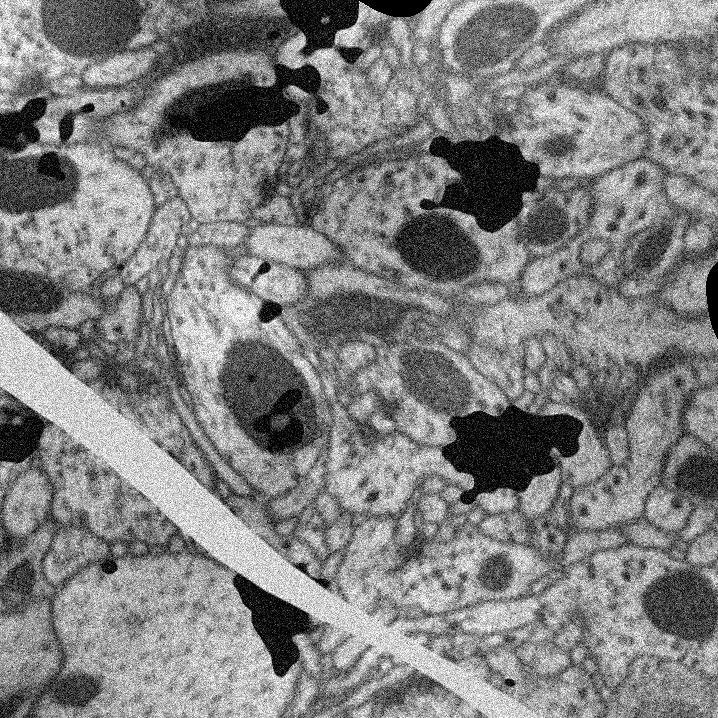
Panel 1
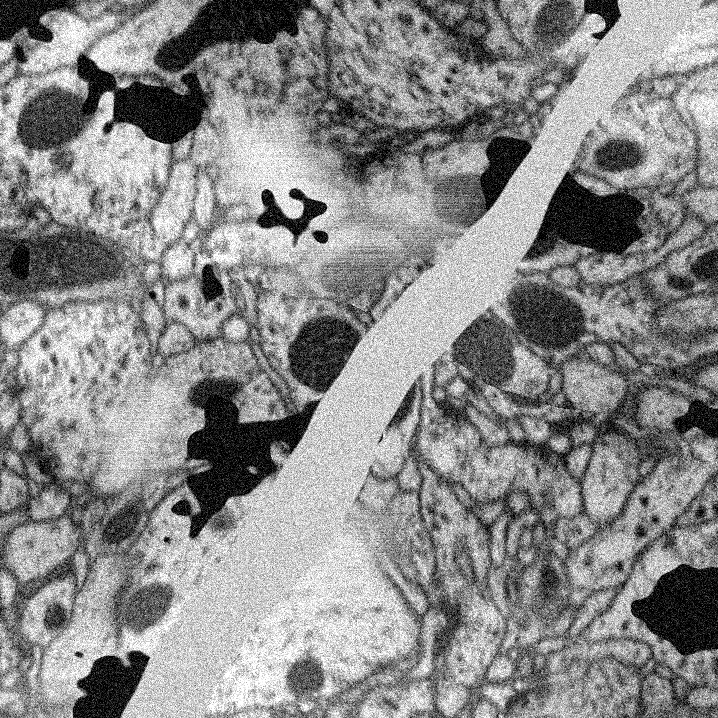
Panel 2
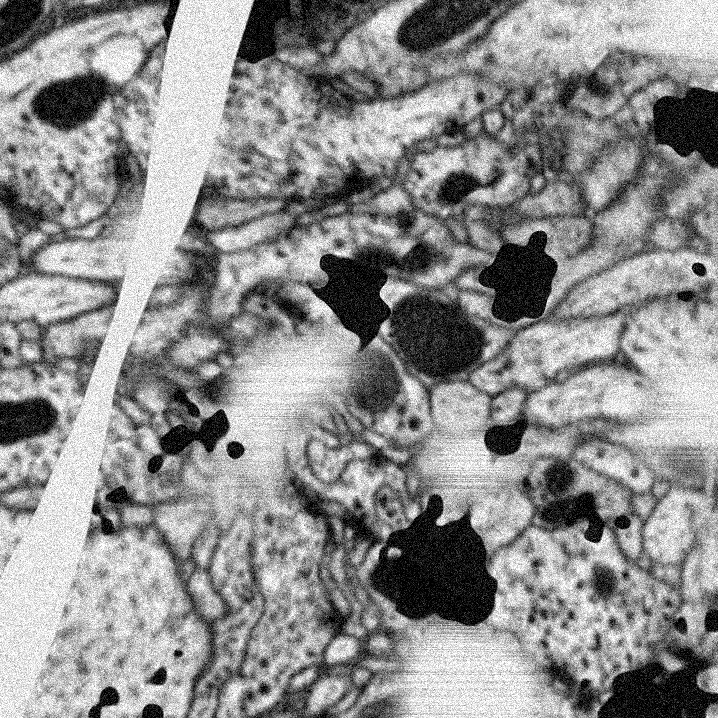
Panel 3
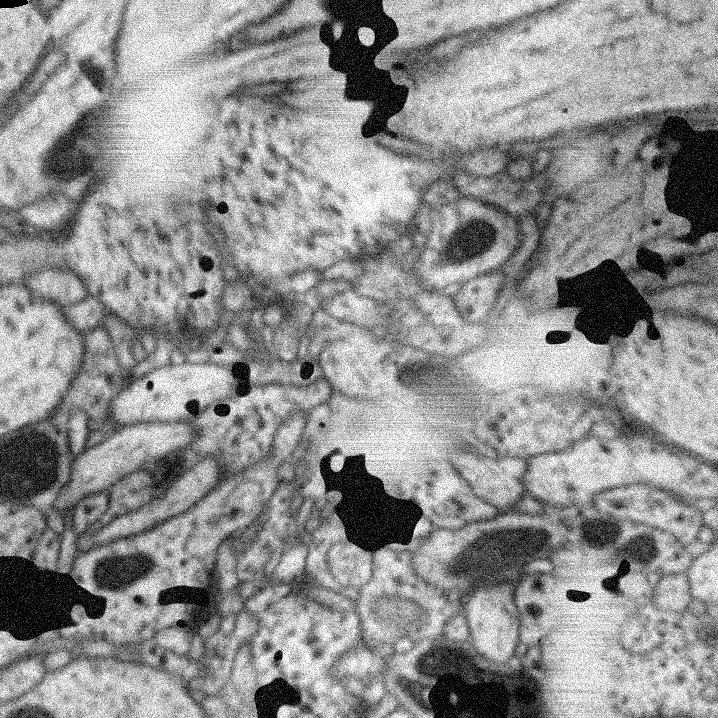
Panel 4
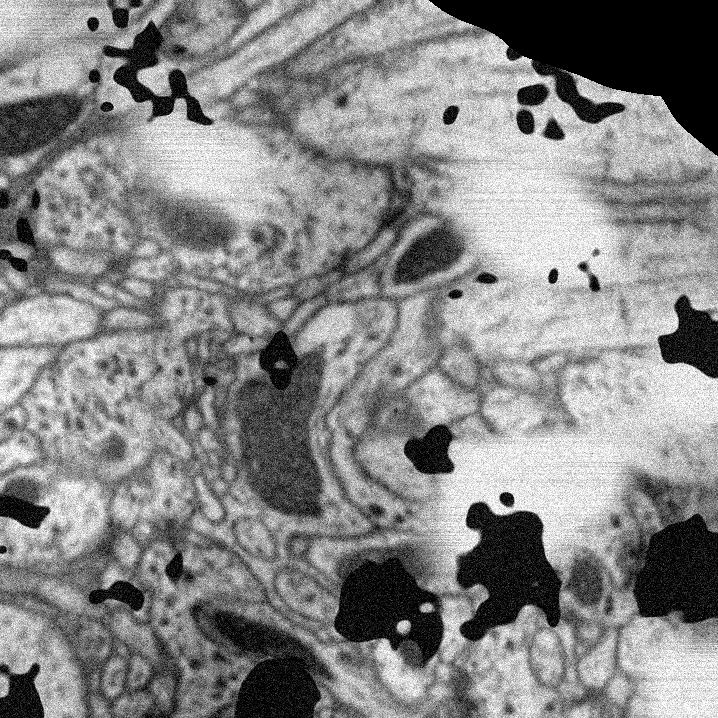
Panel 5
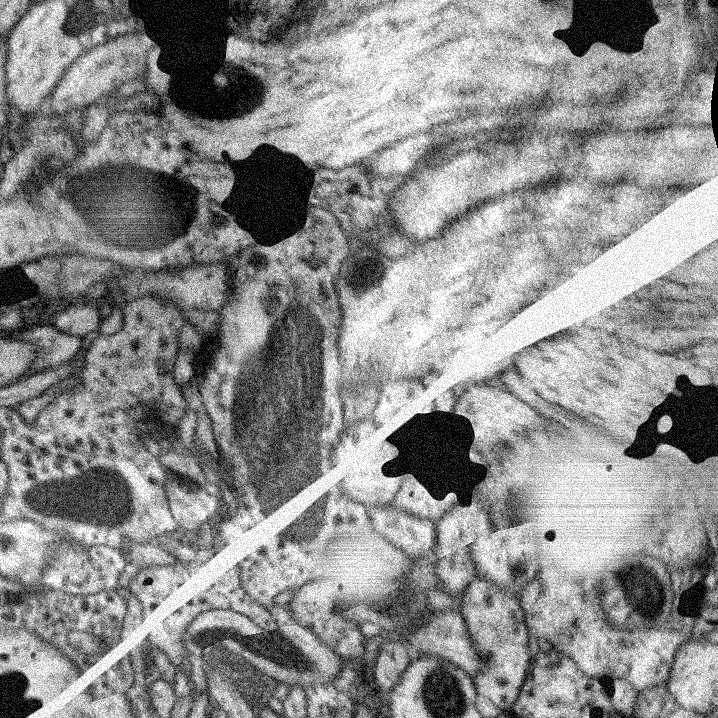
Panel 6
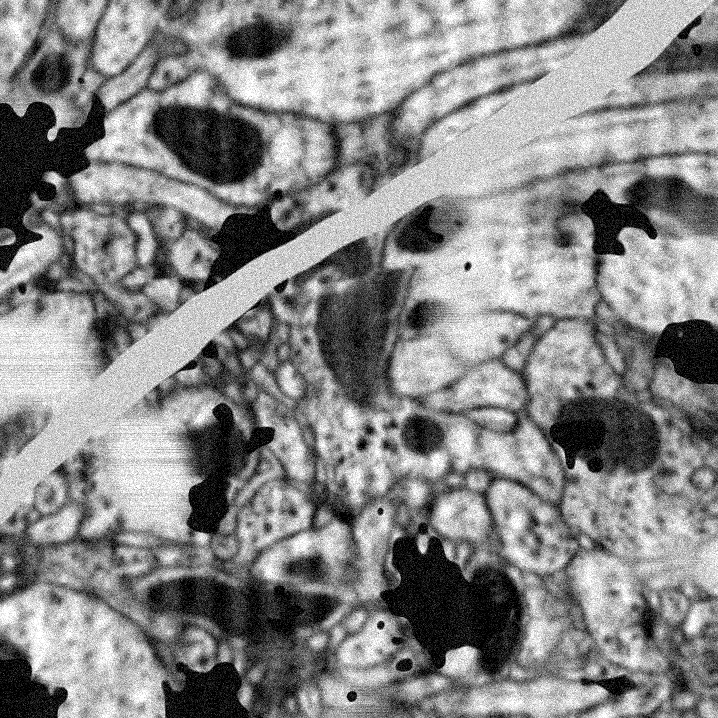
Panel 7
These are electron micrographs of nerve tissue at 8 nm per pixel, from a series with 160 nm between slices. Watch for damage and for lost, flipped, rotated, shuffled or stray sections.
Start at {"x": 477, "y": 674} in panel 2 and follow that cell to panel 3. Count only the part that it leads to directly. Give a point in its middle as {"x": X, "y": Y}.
{"x": 291, "y": 535}

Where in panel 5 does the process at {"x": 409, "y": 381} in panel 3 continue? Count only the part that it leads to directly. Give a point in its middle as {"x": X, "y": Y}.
{"x": 409, "y": 355}

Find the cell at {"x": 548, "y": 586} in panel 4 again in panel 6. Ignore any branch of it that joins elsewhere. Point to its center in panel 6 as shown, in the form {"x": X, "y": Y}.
{"x": 447, "y": 638}

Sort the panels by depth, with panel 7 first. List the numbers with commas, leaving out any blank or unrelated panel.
7, 6, 5, 4, 3, 2, 1

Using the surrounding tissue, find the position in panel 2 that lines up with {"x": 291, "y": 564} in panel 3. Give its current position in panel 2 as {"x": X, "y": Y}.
{"x": 448, "y": 565}

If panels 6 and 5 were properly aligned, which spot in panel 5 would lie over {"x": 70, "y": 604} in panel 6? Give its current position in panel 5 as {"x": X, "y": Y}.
{"x": 52, "y": 581}

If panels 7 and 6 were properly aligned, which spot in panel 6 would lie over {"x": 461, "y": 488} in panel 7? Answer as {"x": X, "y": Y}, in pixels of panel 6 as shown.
{"x": 420, "y": 607}

